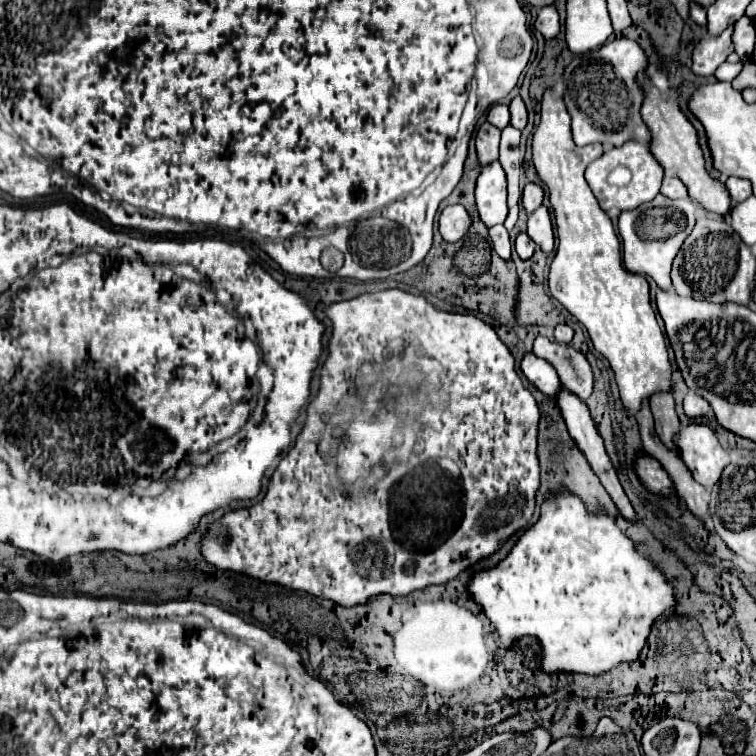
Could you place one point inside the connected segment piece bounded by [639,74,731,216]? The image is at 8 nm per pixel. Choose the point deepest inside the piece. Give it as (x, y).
(675, 145)

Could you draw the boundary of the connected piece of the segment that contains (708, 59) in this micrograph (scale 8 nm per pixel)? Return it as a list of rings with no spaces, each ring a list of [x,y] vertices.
[[[733,26],[719,36],[705,36],[693,50],[693,72],[699,76],[711,76],[733,52],[731,42]]]

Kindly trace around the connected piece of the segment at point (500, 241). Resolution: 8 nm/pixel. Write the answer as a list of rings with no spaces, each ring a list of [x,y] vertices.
[[[493,226],[489,228],[489,236],[493,240],[493,246],[497,250],[497,254],[503,258],[503,260],[509,260],[511,258],[511,242],[509,242],[509,232],[505,230],[505,226]]]

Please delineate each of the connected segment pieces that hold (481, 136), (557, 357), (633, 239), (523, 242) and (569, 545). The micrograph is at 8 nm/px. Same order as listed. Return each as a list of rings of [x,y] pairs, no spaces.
[[[485,122],[479,128],[475,146],[477,146],[477,156],[479,156],[481,166],[487,166],[499,158],[499,138],[501,138],[501,130],[491,126],[489,122]]]
[[[537,336],[533,342],[533,352],[555,366],[559,380],[563,386],[567,386],[567,390],[577,394],[581,400],[587,400],[591,396],[593,372],[587,358],[579,350],[553,342],[545,336]]]
[[[657,194],[655,200],[635,208],[621,212],[619,216],[619,234],[623,240],[623,264],[633,274],[651,276],[659,288],[671,290],[671,278],[669,270],[673,264],[673,258],[677,256],[677,250],[681,248],[681,242],[691,234],[695,226],[695,212],[697,206],[691,200],[671,200],[663,194]]]
[[[521,232],[517,236],[517,240],[515,240],[515,250],[517,250],[521,260],[529,260],[533,256],[533,252],[535,252],[535,242],[525,232]]]
[[[563,488],[561,492],[549,494],[541,506],[539,520],[523,532],[501,562],[471,576],[467,590],[489,618],[501,650],[511,650],[523,636],[533,636],[541,646],[541,672],[603,674],[621,662],[637,660],[653,622],[677,604],[675,588],[669,578],[637,546],[637,542],[617,528],[605,508],[597,508],[597,512],[589,514],[587,504]]]

